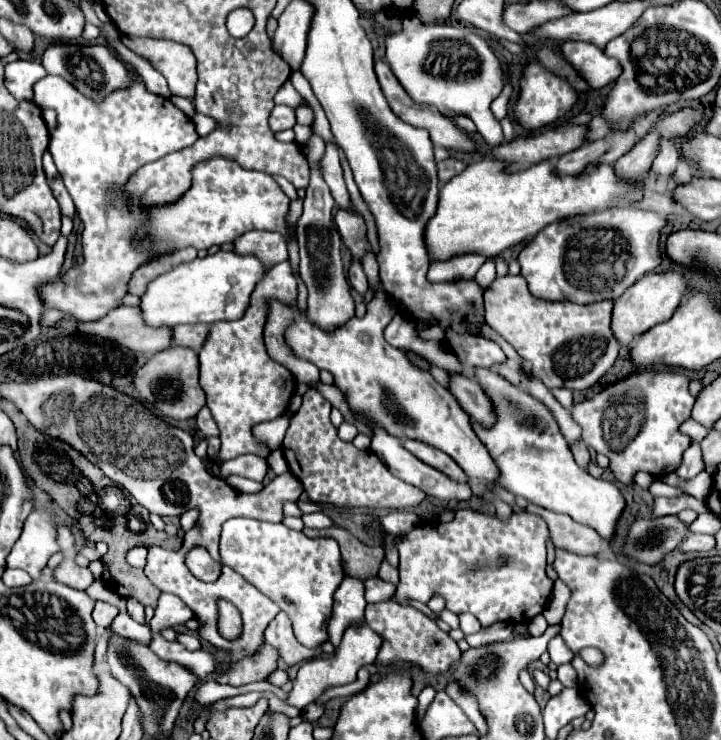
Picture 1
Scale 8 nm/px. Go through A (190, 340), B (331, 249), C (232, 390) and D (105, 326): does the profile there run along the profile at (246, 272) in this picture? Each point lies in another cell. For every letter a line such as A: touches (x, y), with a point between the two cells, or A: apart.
A: touches (190, 324)
B: apart
C: touches (247, 304)
D: touches (150, 325)

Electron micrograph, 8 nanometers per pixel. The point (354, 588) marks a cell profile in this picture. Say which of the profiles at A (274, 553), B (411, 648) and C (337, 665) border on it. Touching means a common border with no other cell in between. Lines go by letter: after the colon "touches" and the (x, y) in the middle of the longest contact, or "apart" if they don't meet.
A: touches (332, 607)
B: touches (365, 600)
C: touches (345, 630)

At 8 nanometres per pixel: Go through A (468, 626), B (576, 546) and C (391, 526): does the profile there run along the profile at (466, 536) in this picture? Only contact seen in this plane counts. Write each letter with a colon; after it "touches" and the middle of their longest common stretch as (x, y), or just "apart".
A: touches (475, 617)
B: touches (543, 519)
C: touches (409, 530)

